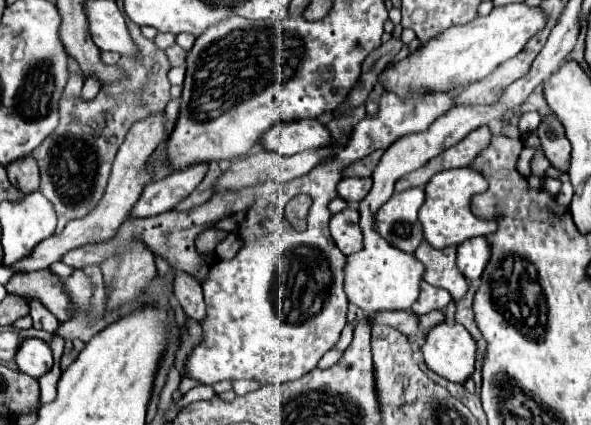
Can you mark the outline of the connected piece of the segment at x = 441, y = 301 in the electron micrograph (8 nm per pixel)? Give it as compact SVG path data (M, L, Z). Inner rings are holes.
M421 282L421 294L419 294L419 298L417 298L417 302L413 304L411 310L417 316L423 316L423 314L427 314L431 310L443 310L449 302L451 302L451 294L447 290L435 288L435 286L427 284L427 282Z

